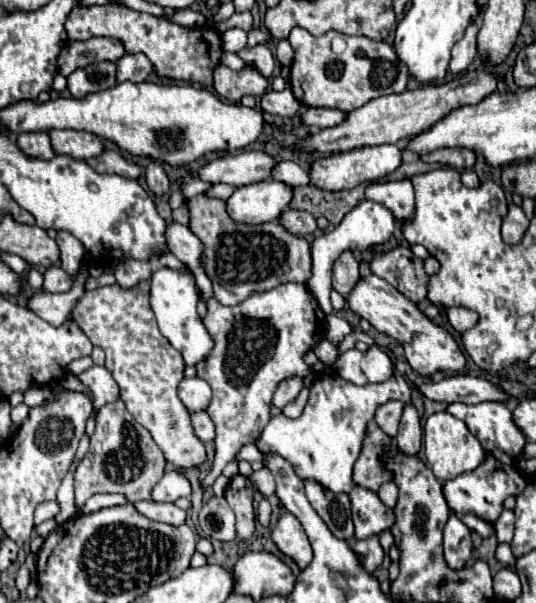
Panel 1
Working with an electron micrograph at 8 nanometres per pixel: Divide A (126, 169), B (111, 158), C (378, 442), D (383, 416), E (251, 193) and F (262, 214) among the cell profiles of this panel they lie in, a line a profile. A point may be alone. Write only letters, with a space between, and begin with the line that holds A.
A B
C
D
E F

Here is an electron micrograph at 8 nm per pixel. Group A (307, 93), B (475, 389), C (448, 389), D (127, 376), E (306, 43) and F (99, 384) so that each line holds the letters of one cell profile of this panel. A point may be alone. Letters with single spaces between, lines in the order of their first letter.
A E
B C
D
F

